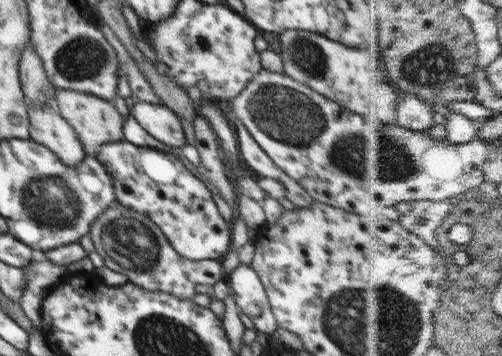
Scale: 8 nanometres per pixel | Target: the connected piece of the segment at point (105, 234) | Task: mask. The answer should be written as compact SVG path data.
M116 200L94 220L88 235L106 267L123 274L130 283L150 292L166 292L182 300L192 299L198 284L213 286L222 278L222 260L194 261L180 256L171 248L155 222L132 208L122 206Z

